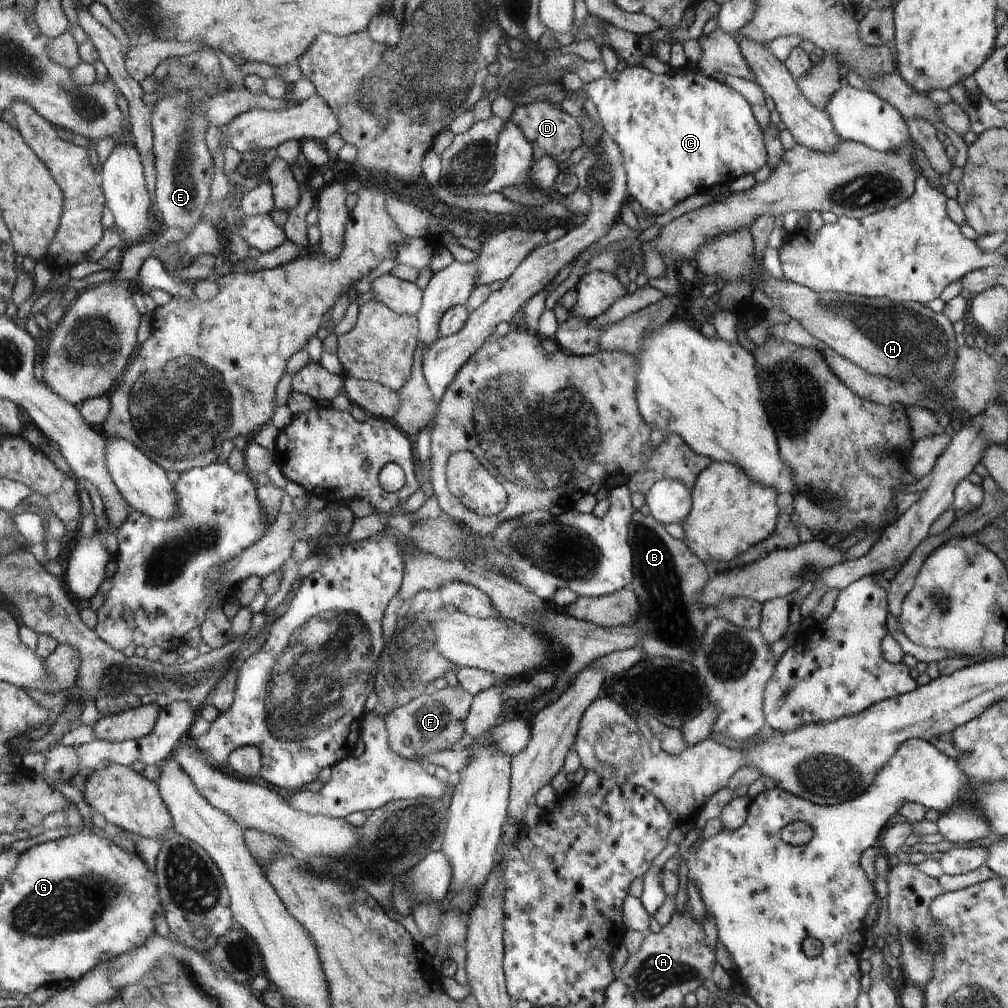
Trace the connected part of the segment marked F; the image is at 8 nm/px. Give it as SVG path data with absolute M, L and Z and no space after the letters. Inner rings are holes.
M460 684L414 698L410 705L394 710L384 720L390 748L404 759L422 763L431 753L451 749L464 734L464 720L469 716L470 704L473 704L473 695Z

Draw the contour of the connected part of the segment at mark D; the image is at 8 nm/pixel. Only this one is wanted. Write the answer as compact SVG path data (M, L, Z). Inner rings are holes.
M532 101L526 106L516 106L510 120L517 124L525 138L532 144L533 156L536 160L551 155L561 163L562 160L566 160L572 154L572 150L576 150L580 146L580 126L578 126L578 122L570 114L561 110L557 104L549 104L546 101Z

